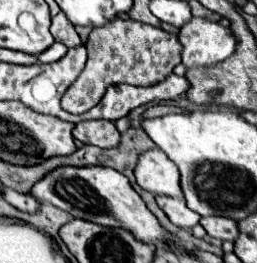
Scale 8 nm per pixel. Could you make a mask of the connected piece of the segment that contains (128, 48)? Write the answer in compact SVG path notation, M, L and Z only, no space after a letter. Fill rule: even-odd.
M118 18L110 24L104 24L102 28L94 28L84 46L88 50L86 68L62 96L62 108L70 114L84 114L90 110L104 96L104 88L110 84L158 84L158 80L164 80L174 70L174 66L180 64L182 58L182 44L177 36L130 18Z

